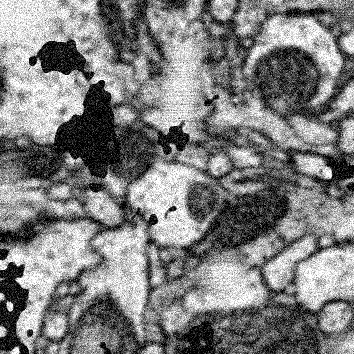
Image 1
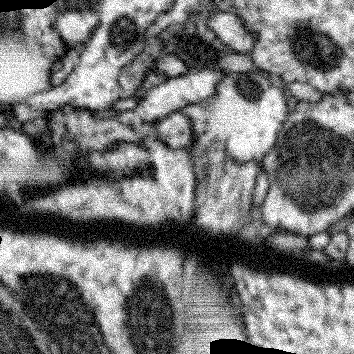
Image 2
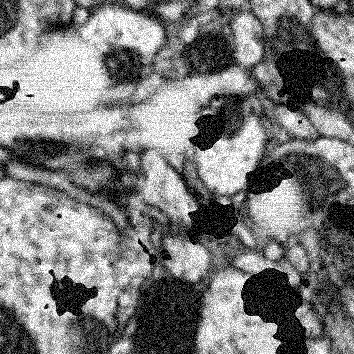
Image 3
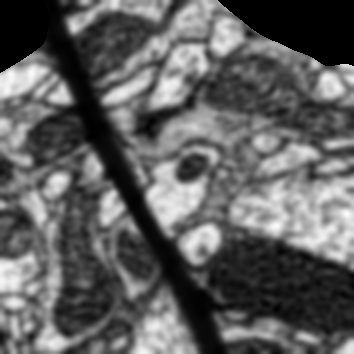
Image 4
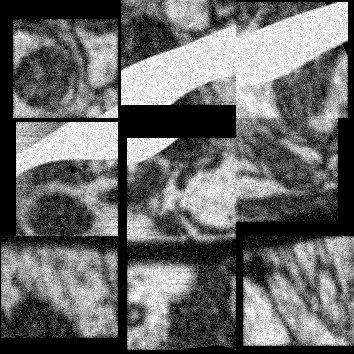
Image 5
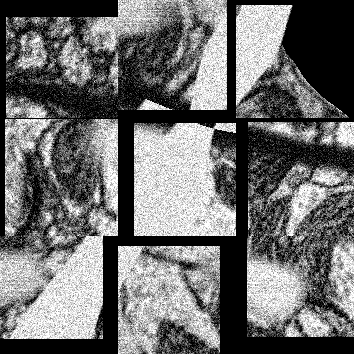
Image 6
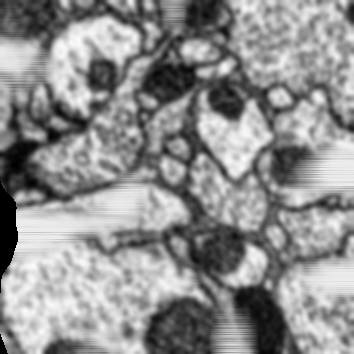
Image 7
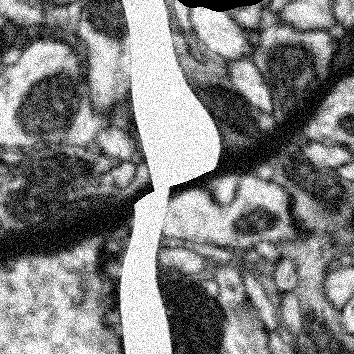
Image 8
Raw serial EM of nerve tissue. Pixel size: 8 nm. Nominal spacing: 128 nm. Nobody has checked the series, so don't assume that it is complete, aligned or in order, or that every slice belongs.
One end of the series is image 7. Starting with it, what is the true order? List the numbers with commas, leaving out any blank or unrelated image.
7, 2, 3, 4, 8, 5, 6, 1

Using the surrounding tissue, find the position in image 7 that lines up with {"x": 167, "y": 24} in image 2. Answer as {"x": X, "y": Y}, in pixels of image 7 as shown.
{"x": 139, "y": 67}

